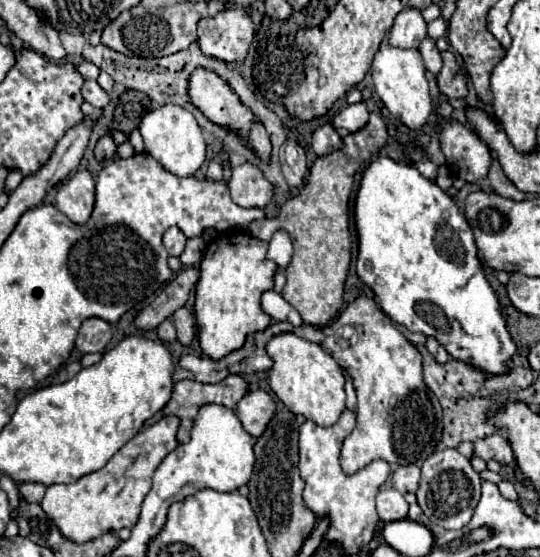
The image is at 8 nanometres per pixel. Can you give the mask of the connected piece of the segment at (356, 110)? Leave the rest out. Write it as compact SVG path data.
M358 102L358 104L352 104L352 106L346 106L340 114L348 114L346 118L346 124L336 124L336 126L340 126L340 128L346 128L346 130L350 130L350 132L356 132L356 130L360 130L366 122L368 122L368 110L366 110L366 106L364 106L364 102Z

